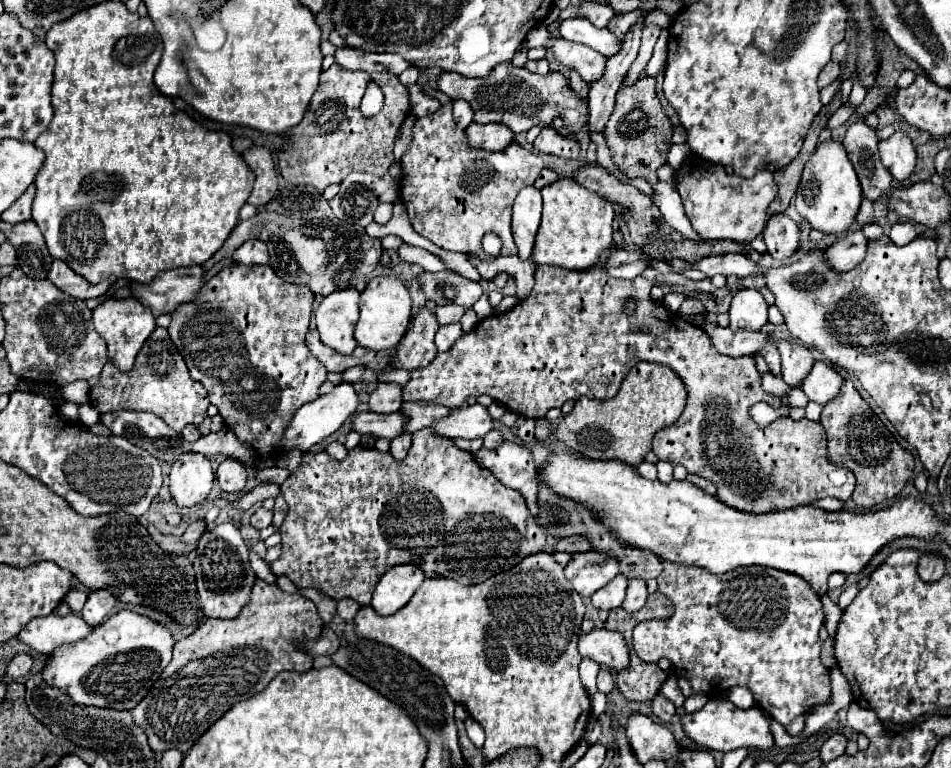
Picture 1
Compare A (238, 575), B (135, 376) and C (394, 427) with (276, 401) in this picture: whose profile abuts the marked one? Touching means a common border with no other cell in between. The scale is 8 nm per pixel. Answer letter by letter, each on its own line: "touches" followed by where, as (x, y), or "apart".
A: apart
B: touches (187, 366)
C: apart

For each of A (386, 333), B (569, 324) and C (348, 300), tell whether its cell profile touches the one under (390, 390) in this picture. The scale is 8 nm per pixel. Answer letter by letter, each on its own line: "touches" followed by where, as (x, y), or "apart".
A: apart
B: touches (401, 394)
C: apart

